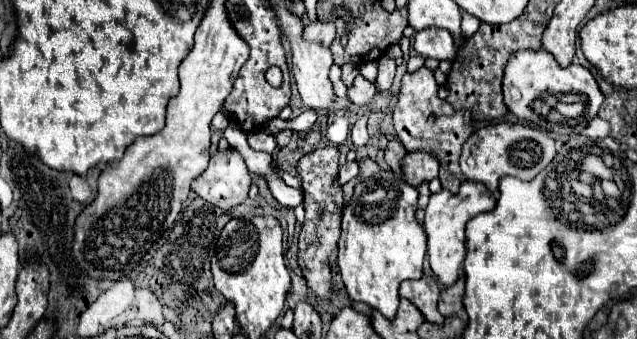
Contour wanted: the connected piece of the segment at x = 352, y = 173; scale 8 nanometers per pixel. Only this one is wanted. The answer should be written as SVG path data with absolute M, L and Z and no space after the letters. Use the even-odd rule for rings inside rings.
M346 161L346 163L340 167L338 179L340 179L340 183L344 185L344 183L348 183L350 179L354 179L356 175L358 175L358 163L356 163L356 161Z

